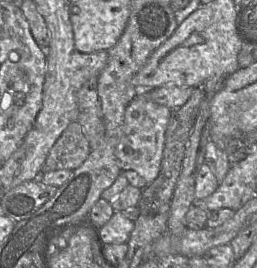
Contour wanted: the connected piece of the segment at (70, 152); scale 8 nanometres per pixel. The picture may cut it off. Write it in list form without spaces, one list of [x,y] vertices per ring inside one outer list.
[[[71,122],[51,147],[41,173],[63,169],[72,171],[82,165],[90,151],[80,124]]]

